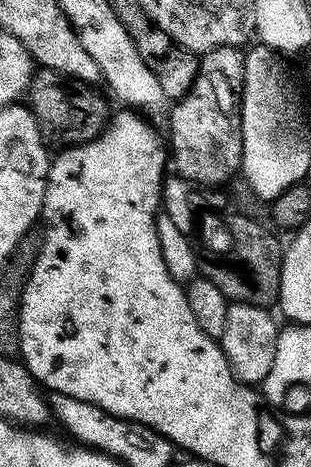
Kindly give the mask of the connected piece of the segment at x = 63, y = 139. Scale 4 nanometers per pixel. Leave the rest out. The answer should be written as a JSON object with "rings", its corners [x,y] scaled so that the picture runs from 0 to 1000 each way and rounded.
{"rings":[[[129,143],[106,154],[103,173],[90,180],[84,223],[103,236],[103,248],[148,287],[151,300],[183,302],[183,313],[215,315],[273,310],[280,302],[299,302],[334,283],[354,257],[350,210],[338,208],[293,180],[209,169],[167,148]]]}

